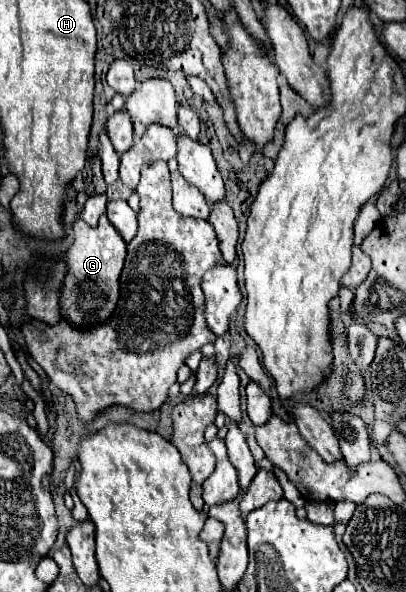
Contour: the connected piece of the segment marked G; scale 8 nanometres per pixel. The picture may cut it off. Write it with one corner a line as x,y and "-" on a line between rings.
101,216
99,226
91,228
87,222
75,222
75,242
67,252
69,274
63,284
61,294
61,316
75,326
93,326
105,322
119,300
119,274
125,260
125,240
121,234
109,224
107,216

